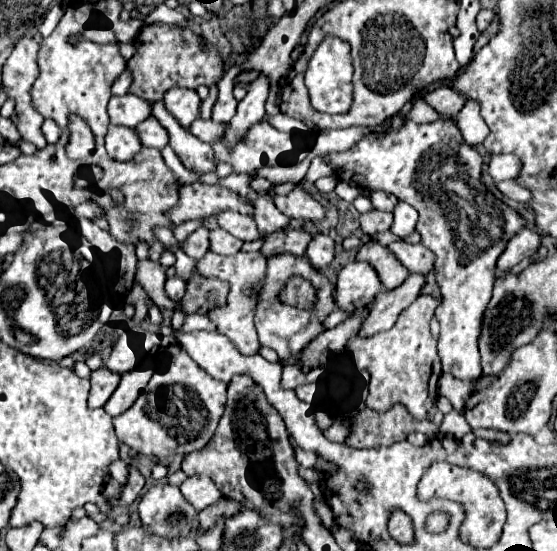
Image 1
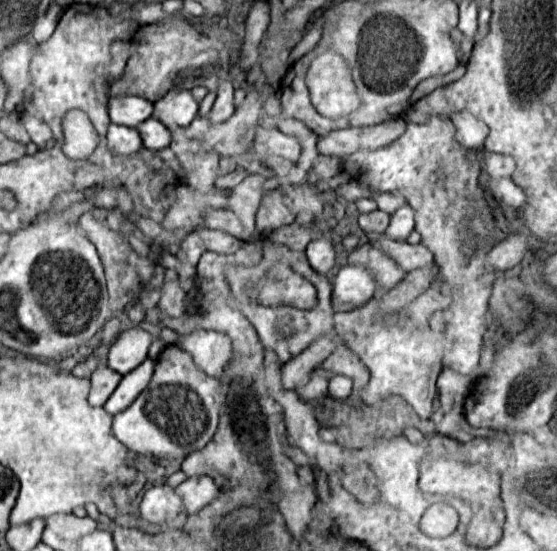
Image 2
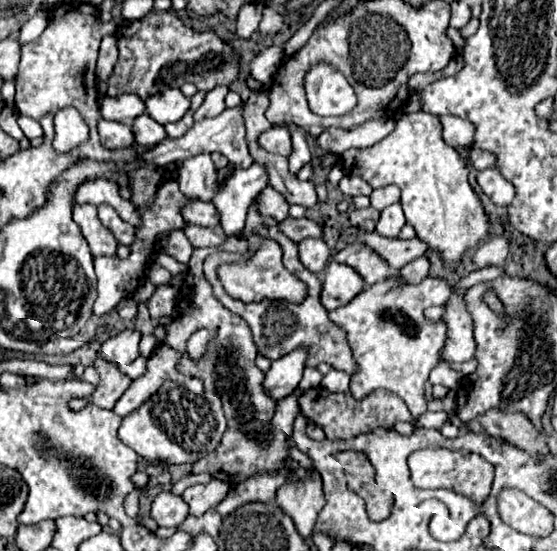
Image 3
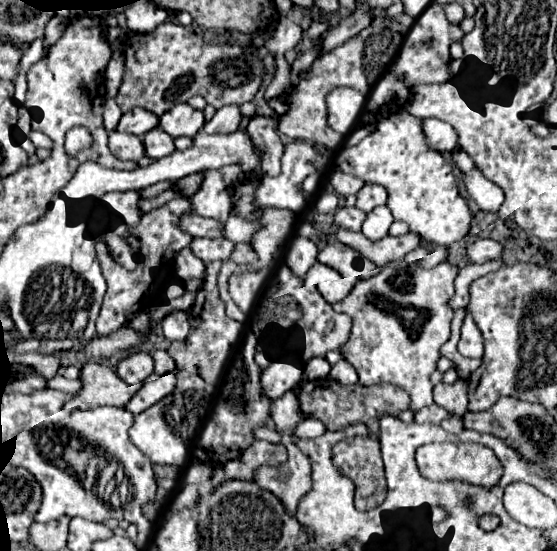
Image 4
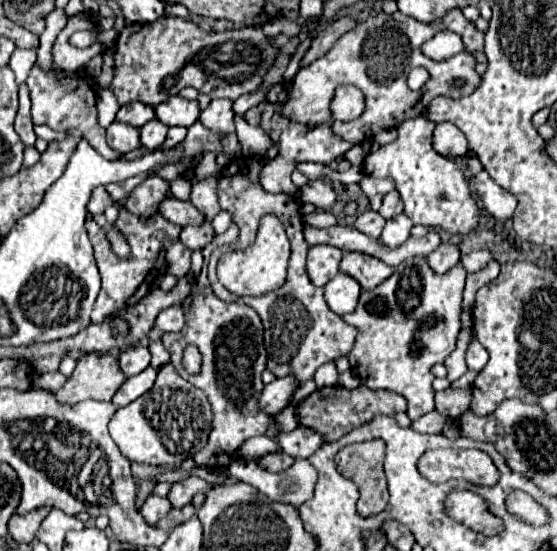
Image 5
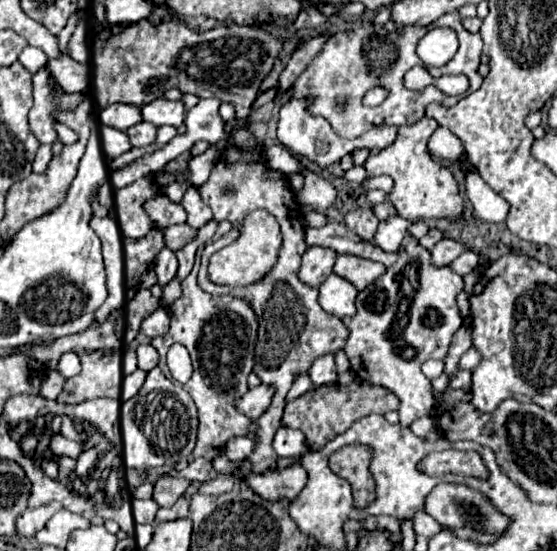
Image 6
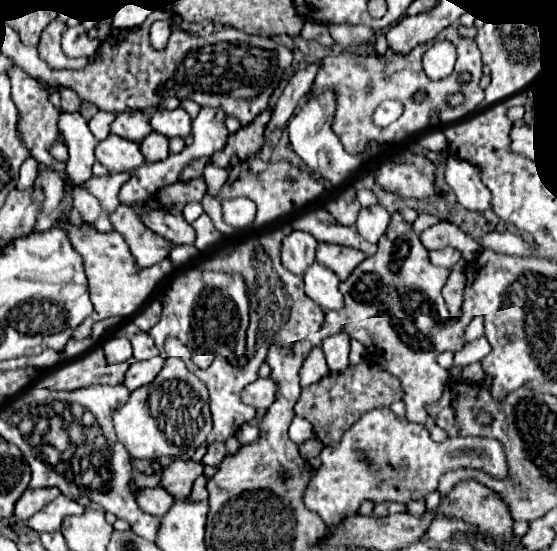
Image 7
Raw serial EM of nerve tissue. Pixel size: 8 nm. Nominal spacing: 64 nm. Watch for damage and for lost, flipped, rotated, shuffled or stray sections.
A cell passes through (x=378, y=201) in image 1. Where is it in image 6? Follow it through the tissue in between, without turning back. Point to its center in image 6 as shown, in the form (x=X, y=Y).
(x=385, y=210)

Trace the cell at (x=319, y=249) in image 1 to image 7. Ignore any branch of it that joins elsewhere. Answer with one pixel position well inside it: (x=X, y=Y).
(x=299, y=252)

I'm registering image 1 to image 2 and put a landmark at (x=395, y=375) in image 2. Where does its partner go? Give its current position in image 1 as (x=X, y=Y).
(x=395, y=375)

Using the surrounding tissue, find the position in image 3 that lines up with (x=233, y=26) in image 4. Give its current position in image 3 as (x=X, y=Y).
(x=223, y=13)

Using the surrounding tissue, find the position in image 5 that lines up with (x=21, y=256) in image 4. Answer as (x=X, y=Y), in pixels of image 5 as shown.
(x=20, y=248)

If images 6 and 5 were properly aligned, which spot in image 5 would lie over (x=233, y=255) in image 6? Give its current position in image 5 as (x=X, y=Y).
(x=242, y=254)

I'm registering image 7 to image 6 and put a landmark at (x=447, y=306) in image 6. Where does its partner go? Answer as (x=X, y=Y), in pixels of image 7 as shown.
(x=435, y=298)

